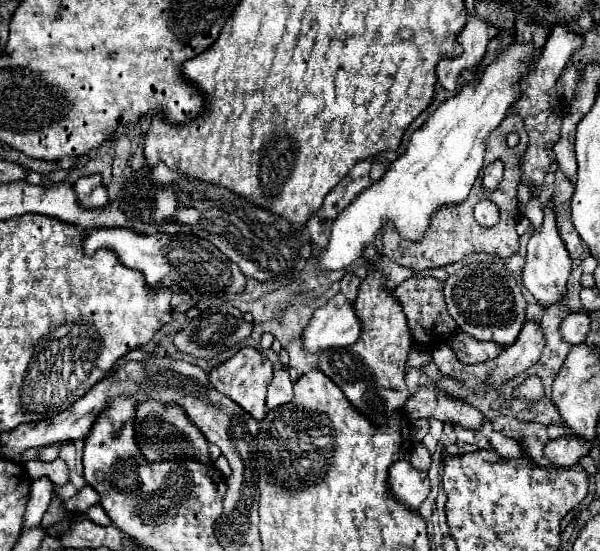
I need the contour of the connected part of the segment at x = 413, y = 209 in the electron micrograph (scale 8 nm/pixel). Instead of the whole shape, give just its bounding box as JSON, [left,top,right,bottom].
[313,44,537,270]

